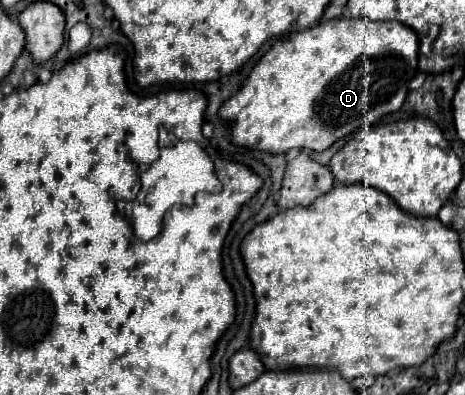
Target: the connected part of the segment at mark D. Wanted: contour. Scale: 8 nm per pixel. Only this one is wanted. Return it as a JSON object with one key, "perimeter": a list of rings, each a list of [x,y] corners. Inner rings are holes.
{"perimeter":[[[336,18],[272,44],[272,48],[252,68],[246,84],[222,104],[218,116],[230,120],[230,142],[236,146],[270,154],[286,154],[292,148],[322,152],[358,128],[372,128],[370,124],[396,112],[404,104],[408,84],[416,74],[418,38],[410,28],[394,20],[370,22],[362,18]]]}

